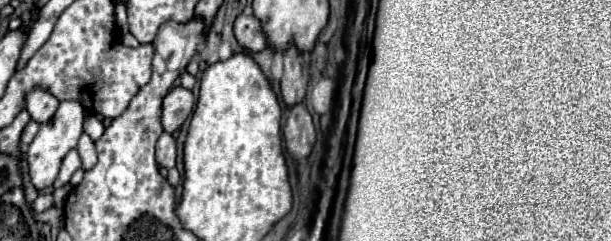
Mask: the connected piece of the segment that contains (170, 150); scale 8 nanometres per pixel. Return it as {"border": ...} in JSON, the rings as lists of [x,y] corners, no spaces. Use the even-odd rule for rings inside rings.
{"border":[[[163,132],[163,136],[161,136],[159,142],[157,142],[155,158],[157,158],[157,162],[159,162],[161,166],[165,166],[165,168],[174,168],[176,166],[177,144],[172,134]]]}

